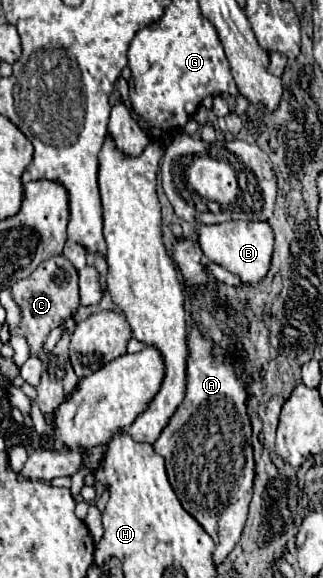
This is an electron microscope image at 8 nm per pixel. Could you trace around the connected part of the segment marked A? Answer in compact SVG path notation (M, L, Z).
M195 328L189 330L187 338L189 346L189 362L187 362L187 394L165 430L161 432L159 440L153 444L153 450L163 456L165 470L169 476L169 482L181 502L181 506L205 528L205 532L215 540L217 548L213 552L215 562L223 562L229 552L235 548L235 544L241 538L245 520L247 520L247 508L253 494L253 476L255 476L255 460L253 460L253 448L251 448L251 422L247 420L247 374L239 372L241 368L231 366L229 360L211 360L211 344L195 332Z

